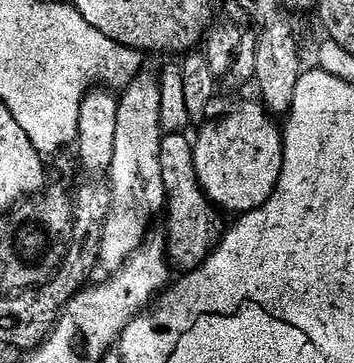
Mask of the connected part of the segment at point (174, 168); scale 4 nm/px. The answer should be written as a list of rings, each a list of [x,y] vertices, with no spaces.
[[[167,131],[162,134],[160,147],[167,157],[163,157],[163,169],[167,173],[161,173],[164,180],[164,191],[166,193],[165,212],[167,211],[167,233],[165,232],[165,252],[168,262],[172,266],[180,265],[180,270],[190,271],[196,265],[201,264],[212,249],[215,248],[221,236],[220,214],[216,206],[211,204],[203,188],[199,184],[193,159],[191,158],[192,142],[183,131]]]

